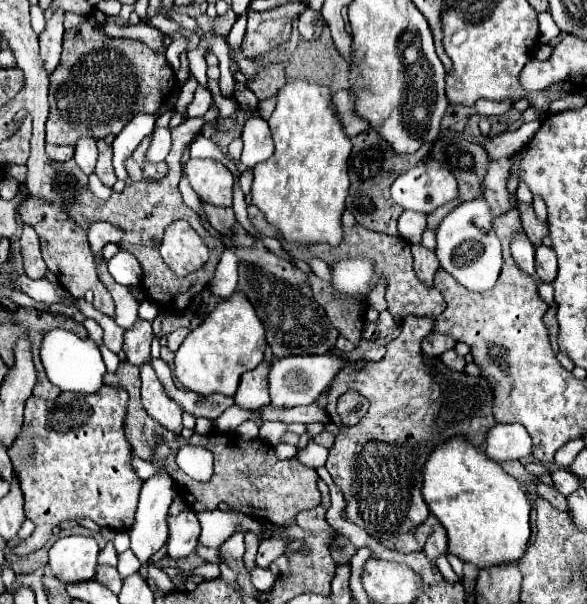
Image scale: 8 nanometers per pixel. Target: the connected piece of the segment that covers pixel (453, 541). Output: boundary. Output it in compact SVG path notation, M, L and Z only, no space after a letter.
M454 435L434 447L422 467L422 497L448 533L448 551L476 567L518 561L530 537L530 501L522 485L480 447Z

